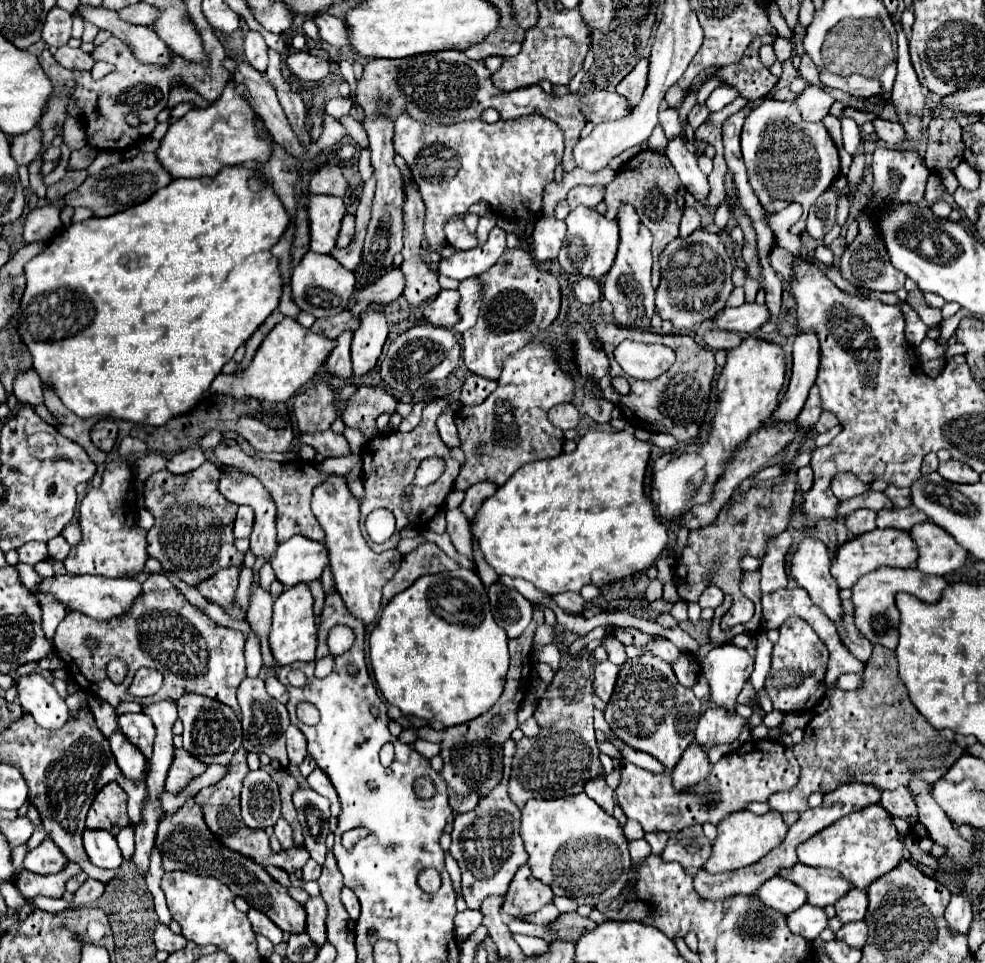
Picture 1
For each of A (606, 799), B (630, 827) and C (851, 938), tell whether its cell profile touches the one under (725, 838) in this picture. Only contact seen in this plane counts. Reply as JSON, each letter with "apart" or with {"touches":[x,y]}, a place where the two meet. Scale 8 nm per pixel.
{"A":"apart","B":"apart","C":"apart"}

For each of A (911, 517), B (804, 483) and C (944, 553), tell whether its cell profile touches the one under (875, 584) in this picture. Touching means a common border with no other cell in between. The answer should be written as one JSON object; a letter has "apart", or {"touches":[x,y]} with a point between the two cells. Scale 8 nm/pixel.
{"A":"apart","B":"apart","C":{"touches":[928,573]}}

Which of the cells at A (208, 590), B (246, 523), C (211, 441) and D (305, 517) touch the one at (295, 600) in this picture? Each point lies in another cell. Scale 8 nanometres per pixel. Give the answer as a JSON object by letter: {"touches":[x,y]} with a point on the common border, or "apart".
{"A":"apart","B":"apart","C":"apart","D":"apart"}

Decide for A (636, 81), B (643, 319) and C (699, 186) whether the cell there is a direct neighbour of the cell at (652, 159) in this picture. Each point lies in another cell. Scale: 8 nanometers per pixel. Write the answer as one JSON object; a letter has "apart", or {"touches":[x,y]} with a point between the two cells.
{"A":"apart","B":{"touches":[640,220]},"C":{"touches":[676,172]}}

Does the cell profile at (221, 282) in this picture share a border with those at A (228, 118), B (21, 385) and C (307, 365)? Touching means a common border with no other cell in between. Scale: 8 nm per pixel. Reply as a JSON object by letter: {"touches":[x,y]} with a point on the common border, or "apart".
{"A":{"touches":[208,176]},"B":{"touches":[38,374]},"C":{"touches":[213,380]}}

